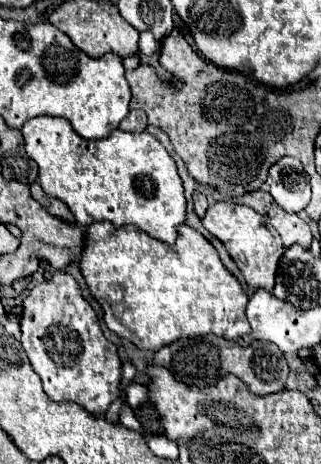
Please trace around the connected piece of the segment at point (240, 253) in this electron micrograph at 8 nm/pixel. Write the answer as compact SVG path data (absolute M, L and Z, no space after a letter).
M216 202L208 208L202 224L204 228L218 238L226 252L232 256L232 260L236 262L236 266L240 268L246 284L250 288L264 288L264 290L272 290L274 288L274 276L276 276L276 268L278 268L278 260L284 254L284 246L282 242L276 238L276 234L272 234L268 228L264 228L264 218L248 208L248 206L238 206L238 204L230 204L230 202Z

